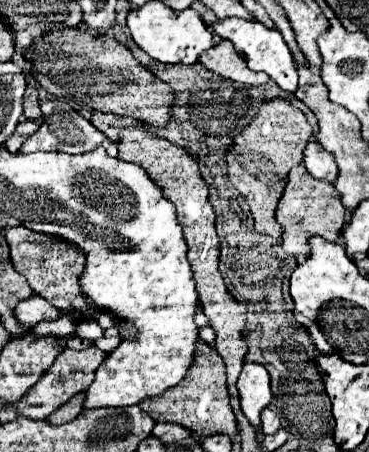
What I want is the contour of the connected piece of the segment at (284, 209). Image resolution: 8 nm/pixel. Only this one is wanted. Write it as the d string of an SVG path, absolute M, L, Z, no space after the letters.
M297 165L291 169L289 183L277 205L277 221L283 227L283 249L289 255L307 257L311 253L311 247L309 247L311 237L319 235L331 243L337 241L337 237L341 235L341 227L345 223L345 209L331 183L317 181L307 173L303 165Z

